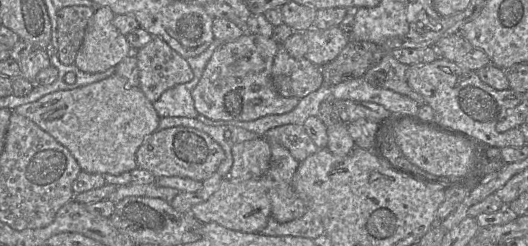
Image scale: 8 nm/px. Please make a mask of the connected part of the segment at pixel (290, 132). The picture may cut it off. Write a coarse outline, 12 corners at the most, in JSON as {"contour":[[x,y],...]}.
{"contour":[[286,124],[263,137],[289,150],[299,162],[319,147],[304,125]]}

